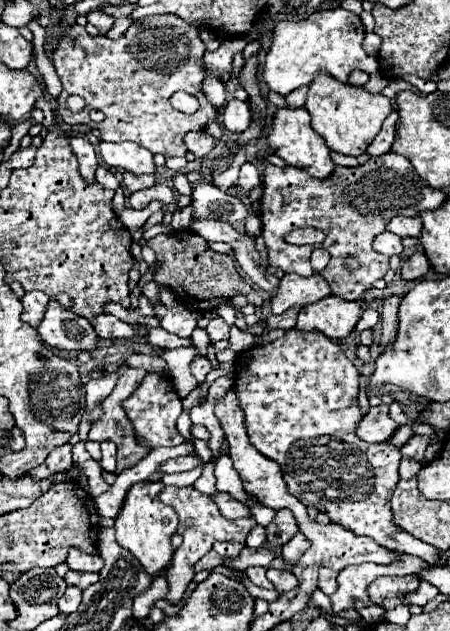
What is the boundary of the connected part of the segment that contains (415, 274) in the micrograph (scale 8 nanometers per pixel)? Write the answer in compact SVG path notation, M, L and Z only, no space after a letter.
M415 252L413 256L409 256L409 260L405 260L403 268L401 268L401 276L403 280L419 280L427 274L427 270L431 268L425 252Z

